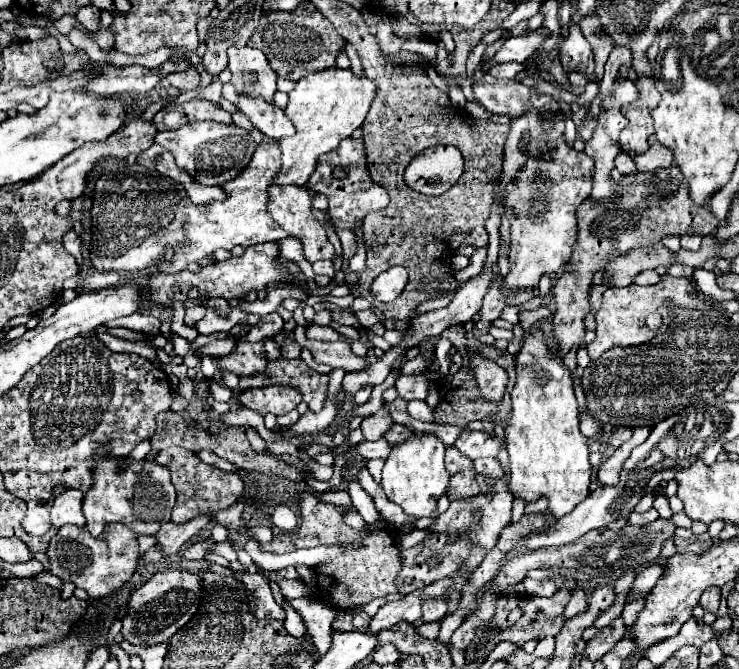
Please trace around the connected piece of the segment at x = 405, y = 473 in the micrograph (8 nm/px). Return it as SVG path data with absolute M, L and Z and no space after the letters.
M414 435L398 443L382 469L382 489L390 501L400 505L410 517L434 517L438 497L448 489L448 471L444 467L444 443L434 435Z

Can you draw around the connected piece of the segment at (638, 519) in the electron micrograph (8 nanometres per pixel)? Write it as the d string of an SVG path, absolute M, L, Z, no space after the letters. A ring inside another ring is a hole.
M653 507L644 514L636 513L635 511L633 511L629 516L627 525L644 526L652 523L658 518L659 518L659 513Z

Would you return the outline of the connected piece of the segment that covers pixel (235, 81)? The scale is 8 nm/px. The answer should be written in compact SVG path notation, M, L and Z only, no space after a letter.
M230 47L228 69L232 73L232 85L240 95L262 97L266 101L274 99L274 93L278 91L278 75L272 71L266 55L260 49Z

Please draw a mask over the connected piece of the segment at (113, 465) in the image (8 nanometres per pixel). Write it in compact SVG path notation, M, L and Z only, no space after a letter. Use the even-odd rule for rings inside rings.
M102 449L94 461L94 487L84 495L86 529L92 533L92 537L100 537L104 527L112 521L126 525L136 535L156 535L158 529L170 521L172 507L176 503L176 491L170 483L170 473L166 467L144 459L134 463L126 463L122 457L104 459ZM122 463L126 465L124 471L120 471Z

